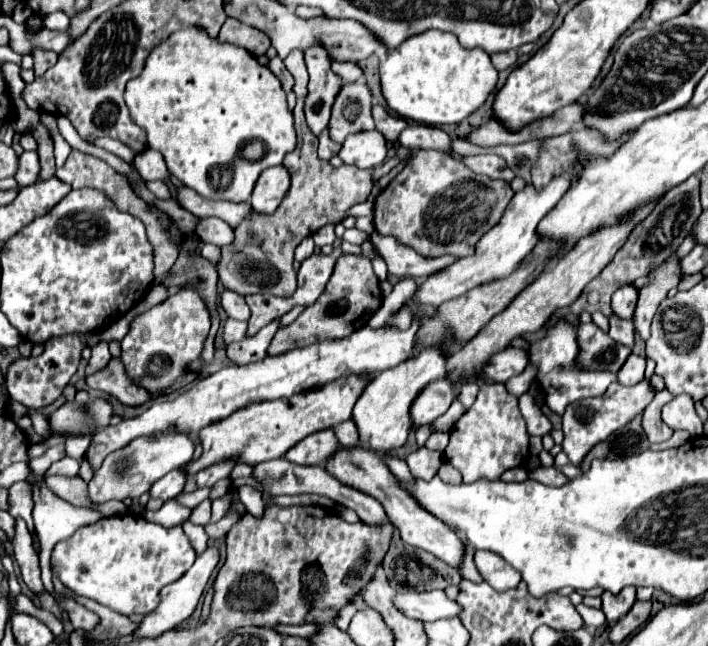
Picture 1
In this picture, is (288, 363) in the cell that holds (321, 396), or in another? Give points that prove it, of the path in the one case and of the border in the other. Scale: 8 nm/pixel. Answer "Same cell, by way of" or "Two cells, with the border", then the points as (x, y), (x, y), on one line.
Two cells, with the border (251, 403), (271, 401), (272, 399), (284, 397), (290, 398), (296, 393), (303, 393), (316, 387), (326, 386), (328, 383), (348, 375), (371, 374)

